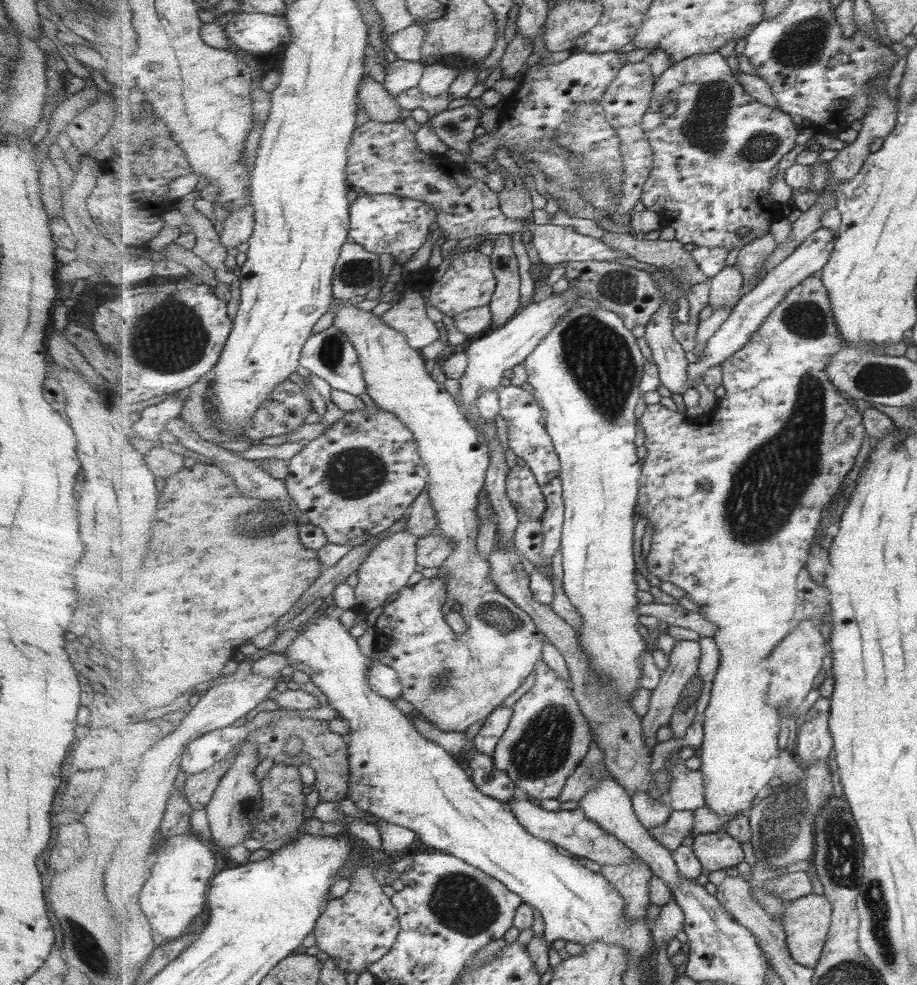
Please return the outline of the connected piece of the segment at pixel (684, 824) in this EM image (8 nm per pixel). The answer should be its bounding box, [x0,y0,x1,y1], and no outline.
[650,810,695,850]

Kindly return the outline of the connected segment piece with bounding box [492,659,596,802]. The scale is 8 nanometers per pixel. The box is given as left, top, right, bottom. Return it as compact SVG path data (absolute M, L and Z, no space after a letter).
M543 659L538 660L535 670L536 678L532 688L526 692L513 706L514 715L510 726L499 741L492 754L495 766L508 772L514 780L521 795L540 802L545 798L561 798L567 779L574 774L575 769L585 760L591 744L596 742L595 731L591 728L588 718L583 714L578 701L574 698L570 682L560 677L550 664Z

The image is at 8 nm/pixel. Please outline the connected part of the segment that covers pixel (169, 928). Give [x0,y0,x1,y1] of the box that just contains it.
[139,834,217,942]

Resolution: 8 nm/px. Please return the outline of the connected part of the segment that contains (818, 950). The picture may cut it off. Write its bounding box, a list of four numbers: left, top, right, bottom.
[780,894,834,968]

